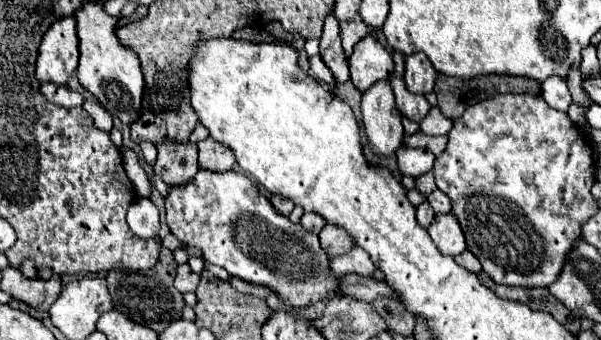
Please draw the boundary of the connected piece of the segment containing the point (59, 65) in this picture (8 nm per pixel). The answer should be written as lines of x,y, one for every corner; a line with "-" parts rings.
60,18
44,34
38,62
36,78
44,82
66,84
78,66
78,36
76,36
76,18

